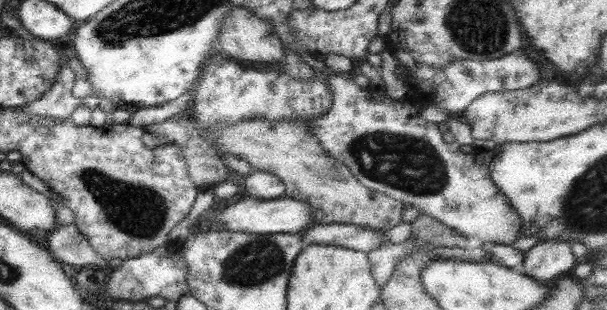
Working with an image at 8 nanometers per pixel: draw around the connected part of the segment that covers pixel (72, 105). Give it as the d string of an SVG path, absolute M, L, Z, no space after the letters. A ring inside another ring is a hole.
M66 64L61 68L53 86L45 91L41 98L32 103L17 106L17 111L35 117L51 117L51 119L69 119L77 106L81 106L83 99L73 96L71 89L75 81L73 70Z

